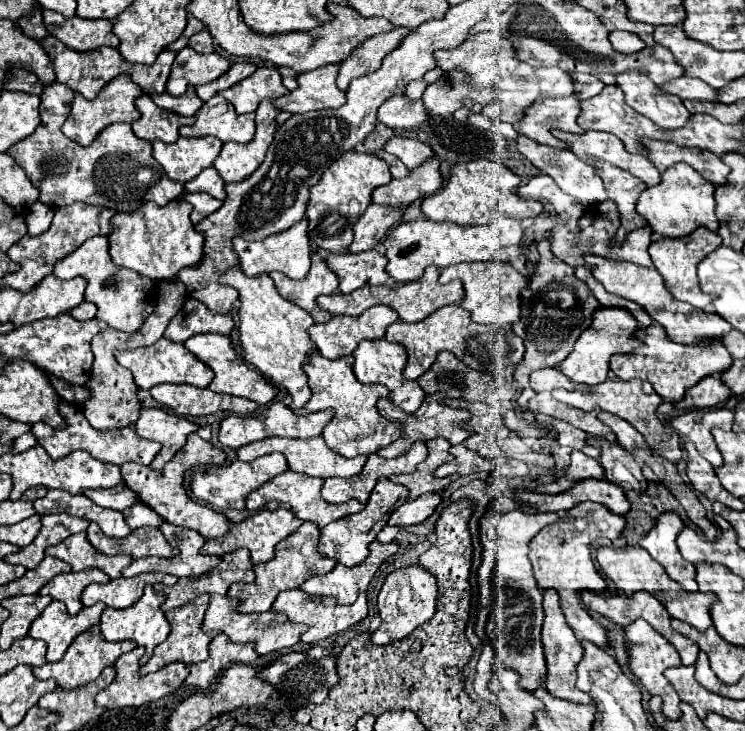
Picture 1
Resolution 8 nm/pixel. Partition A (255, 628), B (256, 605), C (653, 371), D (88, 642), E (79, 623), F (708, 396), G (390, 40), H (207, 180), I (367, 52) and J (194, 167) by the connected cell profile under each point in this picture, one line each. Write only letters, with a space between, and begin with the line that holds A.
A
B
C
D
E
F
G I
H
J

